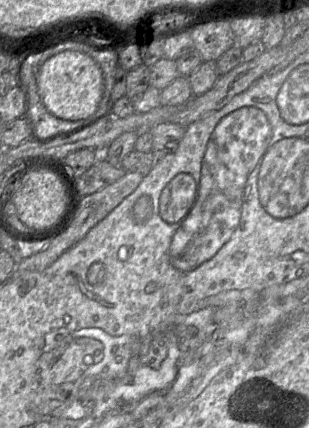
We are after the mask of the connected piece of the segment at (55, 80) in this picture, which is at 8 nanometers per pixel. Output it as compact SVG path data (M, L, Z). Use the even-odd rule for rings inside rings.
M65 50L47 59L38 71L38 94L46 109L62 120L90 118L103 94L103 74L97 62L87 54Z

